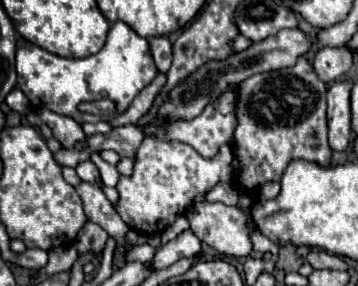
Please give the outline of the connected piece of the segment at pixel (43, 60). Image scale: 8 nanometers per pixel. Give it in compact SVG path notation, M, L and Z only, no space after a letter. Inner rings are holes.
M114 22L108 32L104 48L98 54L92 54L88 58L60 58L20 38L16 48L16 72L18 72L18 88L28 96L34 108L48 108L58 114L72 114L78 122L100 120L96 116L78 112L76 106L80 102L92 102L92 100L100 100L102 96L108 96L118 104L118 110L122 114L130 106L134 96L144 86L148 86L158 74L152 62L148 42L124 22Z

